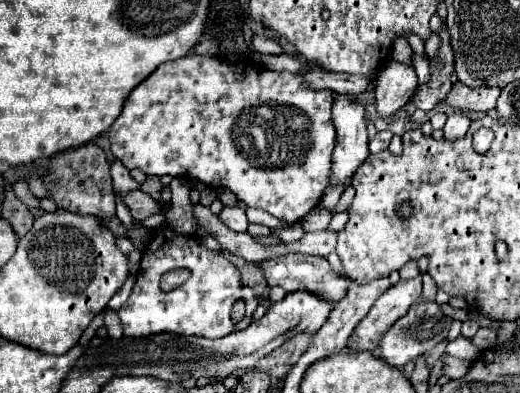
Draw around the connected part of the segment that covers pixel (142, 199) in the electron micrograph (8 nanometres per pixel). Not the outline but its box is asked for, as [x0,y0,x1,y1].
[122,191,160,221]

